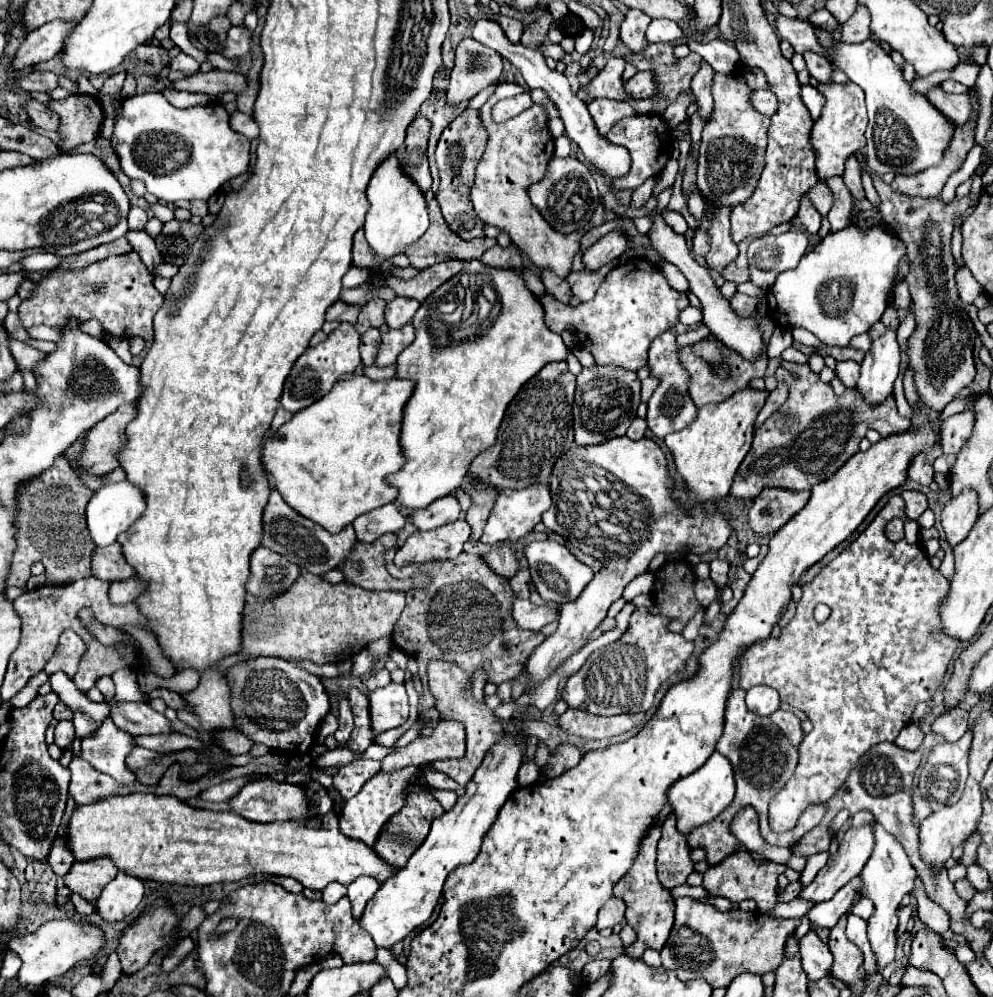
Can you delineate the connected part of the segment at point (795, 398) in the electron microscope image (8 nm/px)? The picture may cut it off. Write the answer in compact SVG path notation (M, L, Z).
M781 361L777 367L777 381L787 383L787 401L757 429L753 447L743 459L729 491L737 499L755 499L765 487L793 491L811 489L813 485L827 481L859 451L859 441L865 437L867 429L875 429L881 437L911 429L911 421L897 413L893 395L879 407L869 407L855 389L847 389L843 397L837 397L831 385L823 383L809 365L789 361Z

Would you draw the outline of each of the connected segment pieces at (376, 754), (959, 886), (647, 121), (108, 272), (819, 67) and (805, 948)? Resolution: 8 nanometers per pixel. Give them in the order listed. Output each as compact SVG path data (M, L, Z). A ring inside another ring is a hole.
M371 743L369 745L369 749L363 753L363 757L367 757L367 759L383 759L385 755L389 755L391 751L393 751L395 747L383 747L383 745L379 745L379 743Z
M967 879L957 881L957 883L955 883L955 891L957 891L965 901L971 901L971 897L977 893L977 891L975 891L975 887L973 887Z
M633 115L629 119L621 119L613 125L613 129L605 135L609 143L617 143L627 147L631 155L631 169L625 179L613 179L615 189L637 189L641 183L645 183L649 177L657 177L663 171L663 163L667 163L667 157L671 155L671 133L669 125L661 115Z
M135 251L109 257L103 261L97 261L89 267L83 267L83 271L65 271L65 269L53 269L37 281L37 287L33 295L19 305L19 317L23 327L33 327L33 325L49 325L49 327L63 327L69 317L77 317L79 321L87 319L99 319L101 325L117 337L143 337L145 341L153 339L153 315L157 309L163 305L163 295L153 287L153 275L149 269L141 263L139 255Z
M811 51L803 53L805 63L807 63L807 71L813 79L817 79L819 83L831 83L831 73L833 73L833 65L827 65L827 61L821 55L815 55Z
M813 931L801 939L799 951L801 951L801 967L807 973L809 981L819 981L831 971L833 955L829 947Z

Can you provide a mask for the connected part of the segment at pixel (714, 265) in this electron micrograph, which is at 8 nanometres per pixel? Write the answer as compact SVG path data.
M721 207L719 211L713 209L713 221L711 221L711 251L705 255L707 267L715 271L723 271L735 257L737 257L737 245L733 243L729 235L729 207Z

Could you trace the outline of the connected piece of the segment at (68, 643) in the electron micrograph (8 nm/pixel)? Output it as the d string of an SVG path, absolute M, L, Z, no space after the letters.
M65 629L59 637L59 645L55 649L55 655L45 665L45 673L53 675L57 671L65 671L69 677L73 677L77 673L77 665L79 665L83 651L85 651L83 639L75 631Z

